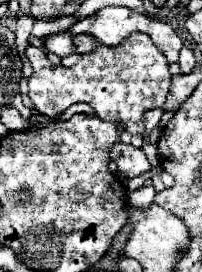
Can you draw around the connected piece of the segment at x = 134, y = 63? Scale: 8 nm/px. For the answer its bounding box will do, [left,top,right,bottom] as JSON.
[27,32,171,136]

